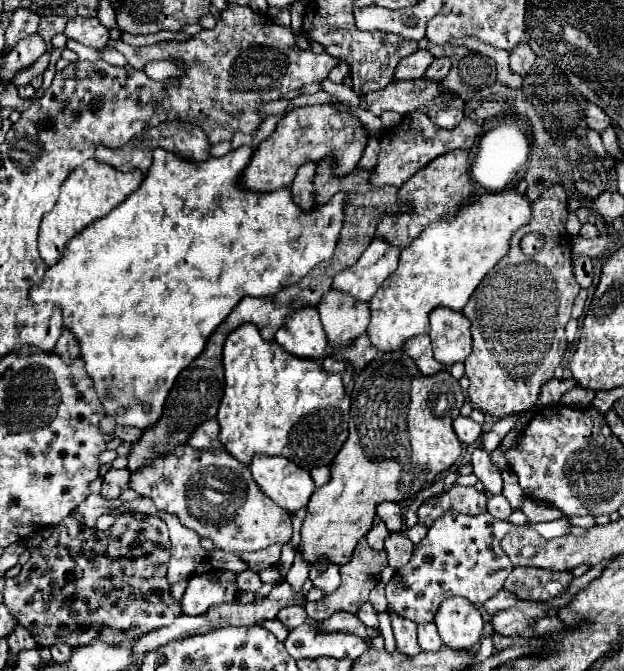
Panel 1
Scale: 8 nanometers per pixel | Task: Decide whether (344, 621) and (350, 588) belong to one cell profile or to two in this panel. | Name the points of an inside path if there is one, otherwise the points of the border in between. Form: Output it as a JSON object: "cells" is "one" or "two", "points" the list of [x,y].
{"cells":"two","points":[[316,622],[327,620],[328,618],[331,618],[331,615],[334,615],[336,612],[341,611],[348,612],[348,614],[357,615]]}

